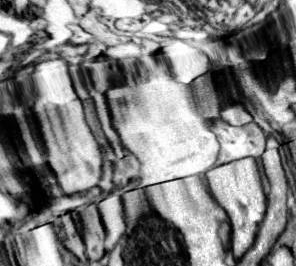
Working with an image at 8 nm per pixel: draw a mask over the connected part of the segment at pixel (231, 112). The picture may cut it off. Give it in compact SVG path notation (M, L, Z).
M240 103L224 107L224 109L220 111L220 117L222 117L226 123L234 125L234 127L240 127L240 125L246 125L246 123L252 121L252 117L246 113L246 109L244 109Z

